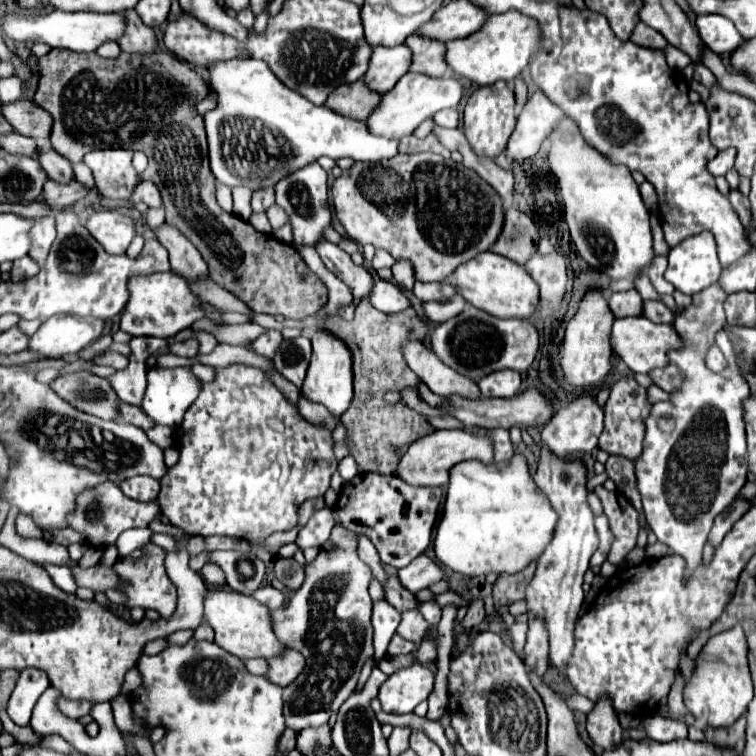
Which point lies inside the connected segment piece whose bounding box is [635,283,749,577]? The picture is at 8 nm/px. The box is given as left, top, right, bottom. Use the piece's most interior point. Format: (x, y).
(687, 477)

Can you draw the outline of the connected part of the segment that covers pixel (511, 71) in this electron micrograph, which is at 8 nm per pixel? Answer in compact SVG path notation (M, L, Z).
M519 11L491 15L473 35L445 43L445 63L457 77L465 77L475 85L489 85L499 79L513 81L527 67L531 55L541 47L539 39L541 35L535 19L525 17Z

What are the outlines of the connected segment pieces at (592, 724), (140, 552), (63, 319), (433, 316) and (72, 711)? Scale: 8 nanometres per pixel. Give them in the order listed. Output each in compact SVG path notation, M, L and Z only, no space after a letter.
M601 695L595 701L595 707L587 713L587 733L599 749L611 749L615 743L621 743L623 729L617 721L617 711L607 695Z
M147 543L145 547L137 549L135 553L127 555L127 557L121 557L115 563L117 575L121 575L123 581L129 581L129 587L123 587L121 589L129 597L129 603L127 603L129 609L133 609L133 607L155 609L155 611L161 613L161 617L169 617L175 611L175 605L177 605L177 589L173 587L173 583L169 581L169 577L165 573L165 565L163 565L165 555L167 555L167 551L163 547L159 547L155 543Z
M55 315L47 319L29 339L29 351L45 359L75 355L97 341L105 329L101 319L81 319L73 315Z
M455 291L455 297L449 301L423 303L423 311L431 323L443 323L443 321L449 321L453 315L461 313L465 305L467 305L467 301L463 299L463 295L459 291Z
M65 697L57 699L57 707L63 711L63 715L67 715L71 719L79 719L79 717L87 715L91 705L93 705L91 701L69 701Z

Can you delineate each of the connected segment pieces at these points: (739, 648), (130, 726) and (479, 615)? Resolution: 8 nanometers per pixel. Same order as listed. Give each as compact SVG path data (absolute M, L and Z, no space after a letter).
M735 625L733 629L709 637L703 645L699 657L695 659L693 675L687 679L683 697L685 707L695 715L703 717L711 727L729 727L733 725L747 709L749 701L753 699L753 679L747 661L747 639L745 631Z
M117 695L115 699L111 699L111 709L113 709L113 717L115 717L115 723L119 729L123 731L133 731L141 737L149 737L149 731L141 731L141 727L135 727L133 719L131 719L131 707L129 707L129 701L123 697L123 695Z
M473 601L473 605L469 607L469 611L467 611L467 615L465 615L465 619L461 621L461 625L463 625L463 629L473 629L473 627L477 627L481 621L485 619L485 609L483 609L483 601Z

